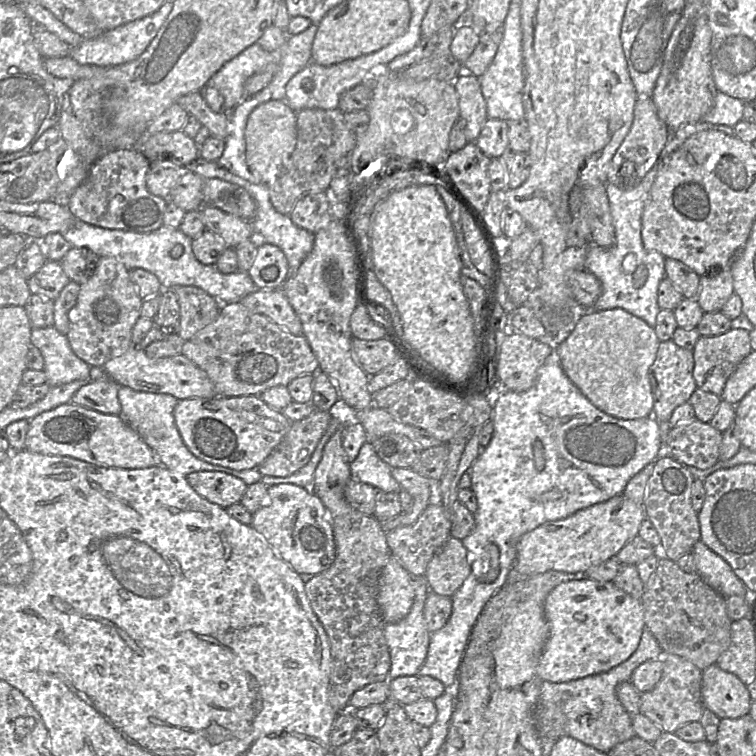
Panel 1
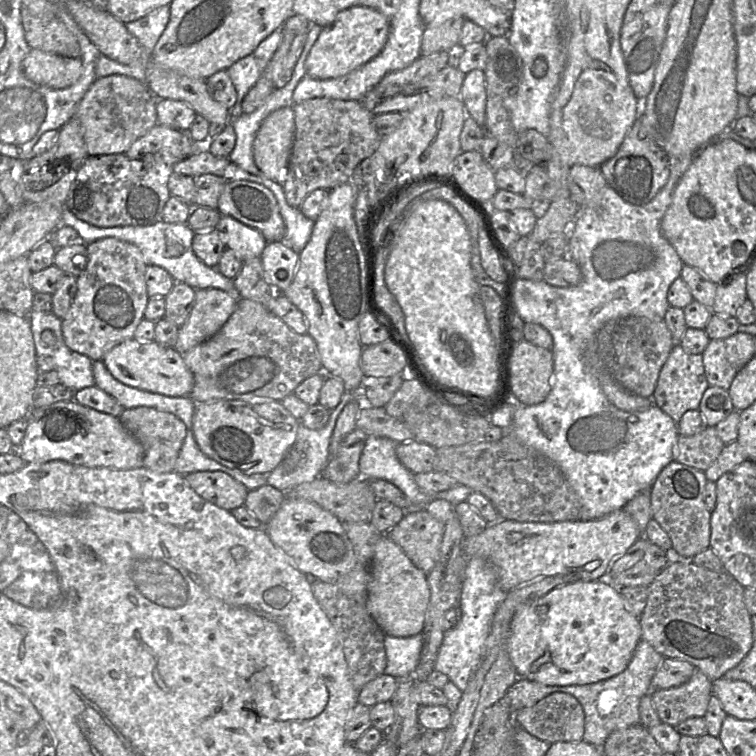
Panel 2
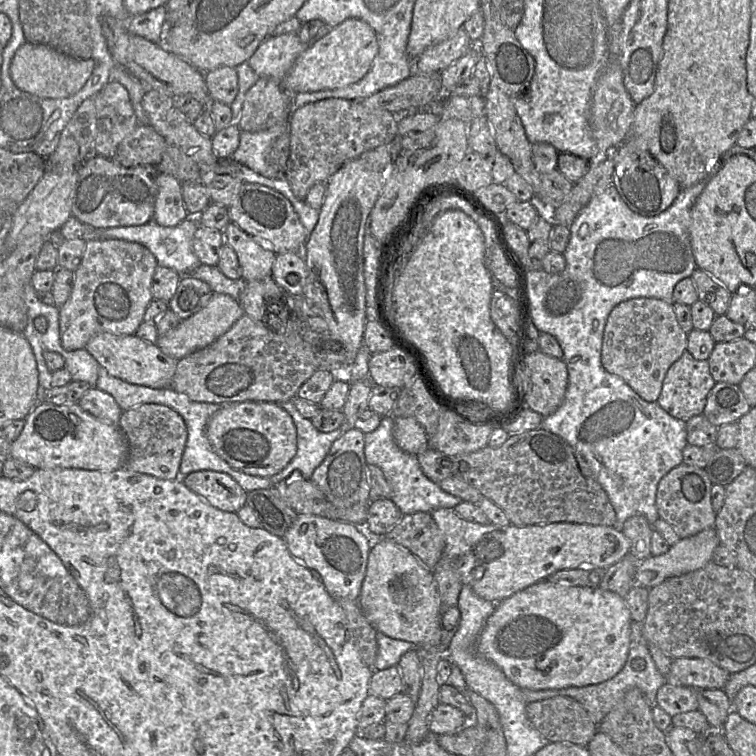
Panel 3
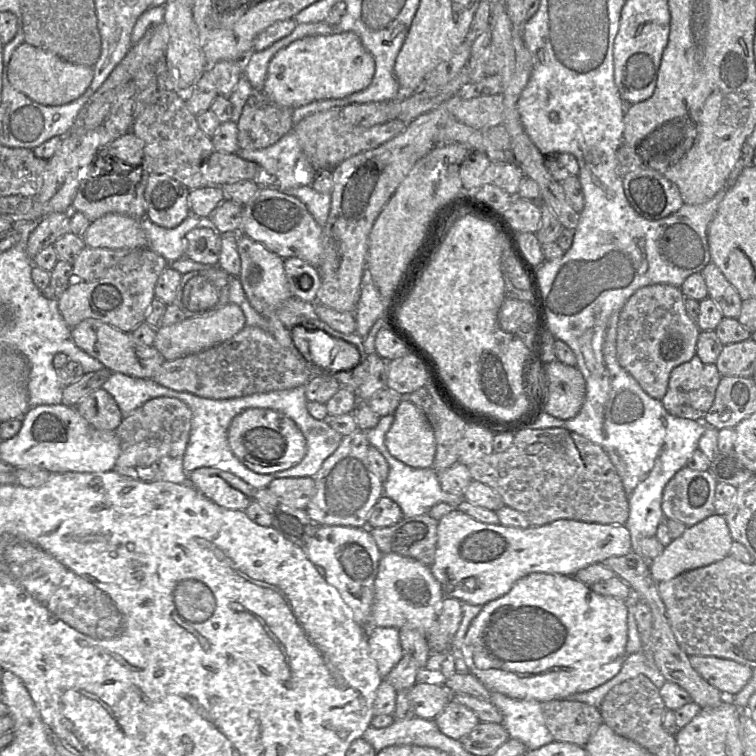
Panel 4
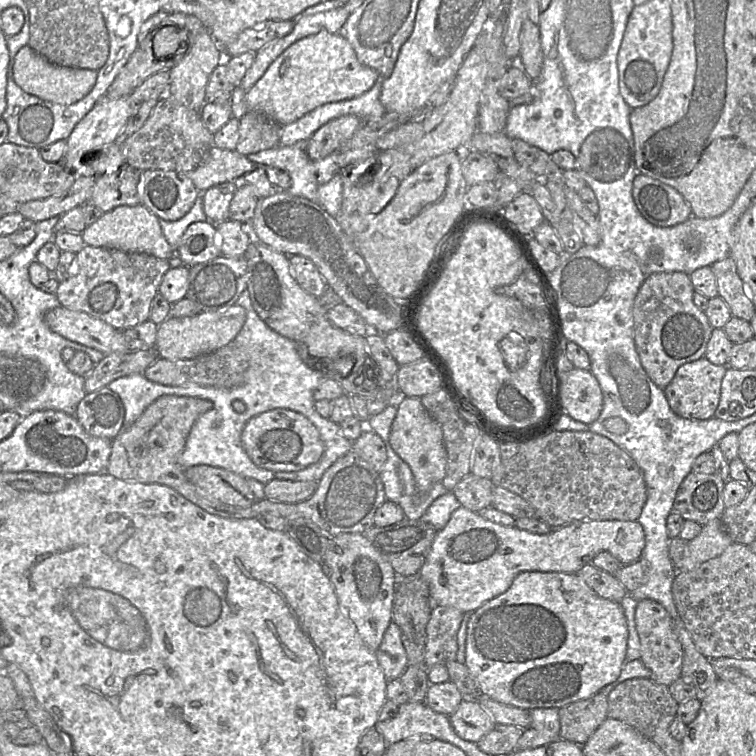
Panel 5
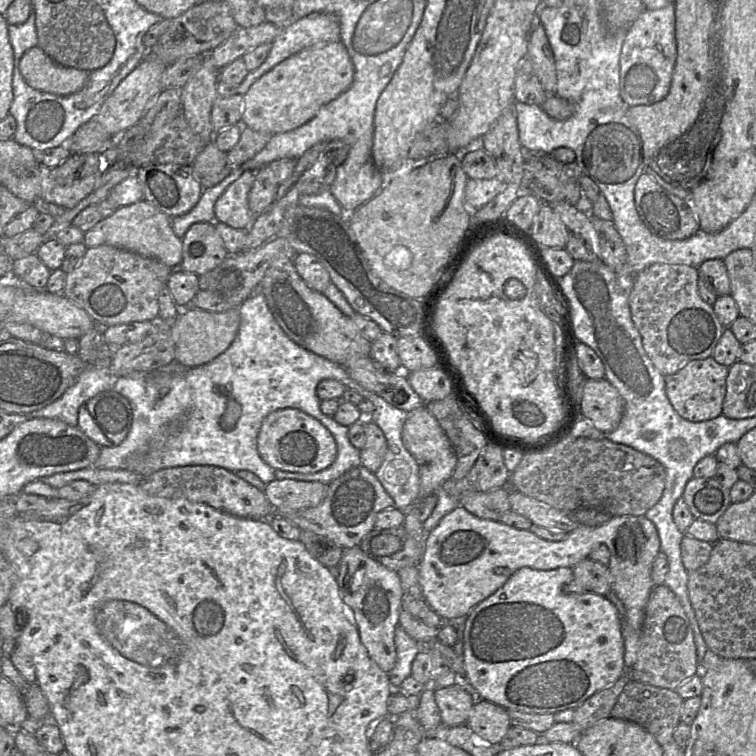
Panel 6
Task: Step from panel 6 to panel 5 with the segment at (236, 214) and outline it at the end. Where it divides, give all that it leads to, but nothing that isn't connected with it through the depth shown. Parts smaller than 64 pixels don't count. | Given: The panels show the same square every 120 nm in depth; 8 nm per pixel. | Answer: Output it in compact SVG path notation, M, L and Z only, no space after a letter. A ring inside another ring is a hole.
M224 182L201 192L207 219L214 224L229 219L230 202L240 182Z

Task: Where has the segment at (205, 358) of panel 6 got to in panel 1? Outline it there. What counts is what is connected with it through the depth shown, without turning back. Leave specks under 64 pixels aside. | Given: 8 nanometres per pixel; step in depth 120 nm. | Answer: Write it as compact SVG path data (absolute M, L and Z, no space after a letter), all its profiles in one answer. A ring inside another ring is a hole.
M176 286L172 289L180 306L178 334L187 341L218 317L222 304L195 286Z

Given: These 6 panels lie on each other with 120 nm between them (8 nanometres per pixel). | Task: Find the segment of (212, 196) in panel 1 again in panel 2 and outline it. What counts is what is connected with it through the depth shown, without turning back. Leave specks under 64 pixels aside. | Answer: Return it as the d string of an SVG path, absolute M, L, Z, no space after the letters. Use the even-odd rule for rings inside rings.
M227 181L218 199L217 210L259 231L267 242L284 241L286 228L274 194L266 187L246 181Z

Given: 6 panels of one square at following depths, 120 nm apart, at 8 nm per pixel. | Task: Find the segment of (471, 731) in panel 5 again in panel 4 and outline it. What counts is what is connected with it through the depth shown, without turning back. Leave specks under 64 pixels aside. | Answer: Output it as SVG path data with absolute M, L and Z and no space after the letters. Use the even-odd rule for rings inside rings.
M453 701L434 720L444 735L455 740L460 740L480 723L472 710Z

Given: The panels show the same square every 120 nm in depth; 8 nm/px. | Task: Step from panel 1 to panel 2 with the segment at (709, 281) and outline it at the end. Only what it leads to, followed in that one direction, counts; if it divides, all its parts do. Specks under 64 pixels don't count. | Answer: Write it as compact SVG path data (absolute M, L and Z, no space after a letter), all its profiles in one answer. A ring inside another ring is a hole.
M746 272L733 274L716 284L716 296L710 308L713 314L735 317L739 307L748 299L746 293Z

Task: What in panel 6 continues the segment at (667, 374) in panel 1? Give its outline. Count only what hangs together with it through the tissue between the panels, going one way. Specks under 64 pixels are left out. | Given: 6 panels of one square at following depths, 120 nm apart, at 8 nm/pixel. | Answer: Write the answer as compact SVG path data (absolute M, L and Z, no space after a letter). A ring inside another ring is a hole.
M712 356L689 361L678 372L665 376L666 394L675 411L691 422L714 419L722 414L729 367L717 363Z

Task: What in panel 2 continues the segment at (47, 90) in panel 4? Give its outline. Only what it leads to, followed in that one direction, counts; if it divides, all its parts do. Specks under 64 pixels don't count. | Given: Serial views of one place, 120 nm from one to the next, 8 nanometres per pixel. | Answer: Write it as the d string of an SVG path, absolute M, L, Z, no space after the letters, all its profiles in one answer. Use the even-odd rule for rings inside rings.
M31 49L22 62L24 75L30 81L53 89L74 84L83 72L80 58L68 58Z

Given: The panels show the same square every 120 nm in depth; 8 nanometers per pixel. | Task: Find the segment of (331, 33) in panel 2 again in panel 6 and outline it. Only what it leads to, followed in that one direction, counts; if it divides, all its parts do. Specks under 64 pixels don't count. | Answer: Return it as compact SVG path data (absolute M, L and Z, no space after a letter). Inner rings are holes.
M330 42L301 50L279 63L243 95L242 126L269 135L296 129L322 106L346 91L354 80L354 65L344 44Z

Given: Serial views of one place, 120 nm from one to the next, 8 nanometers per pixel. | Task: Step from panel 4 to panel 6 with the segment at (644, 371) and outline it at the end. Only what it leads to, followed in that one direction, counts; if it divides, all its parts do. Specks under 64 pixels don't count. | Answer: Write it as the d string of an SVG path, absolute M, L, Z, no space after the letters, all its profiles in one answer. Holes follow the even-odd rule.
M653 264L639 272L629 296L632 320L638 329L644 350L653 365L664 376L678 372L689 361L710 357L725 328L713 306L702 300L698 292L698 267L684 264Z

